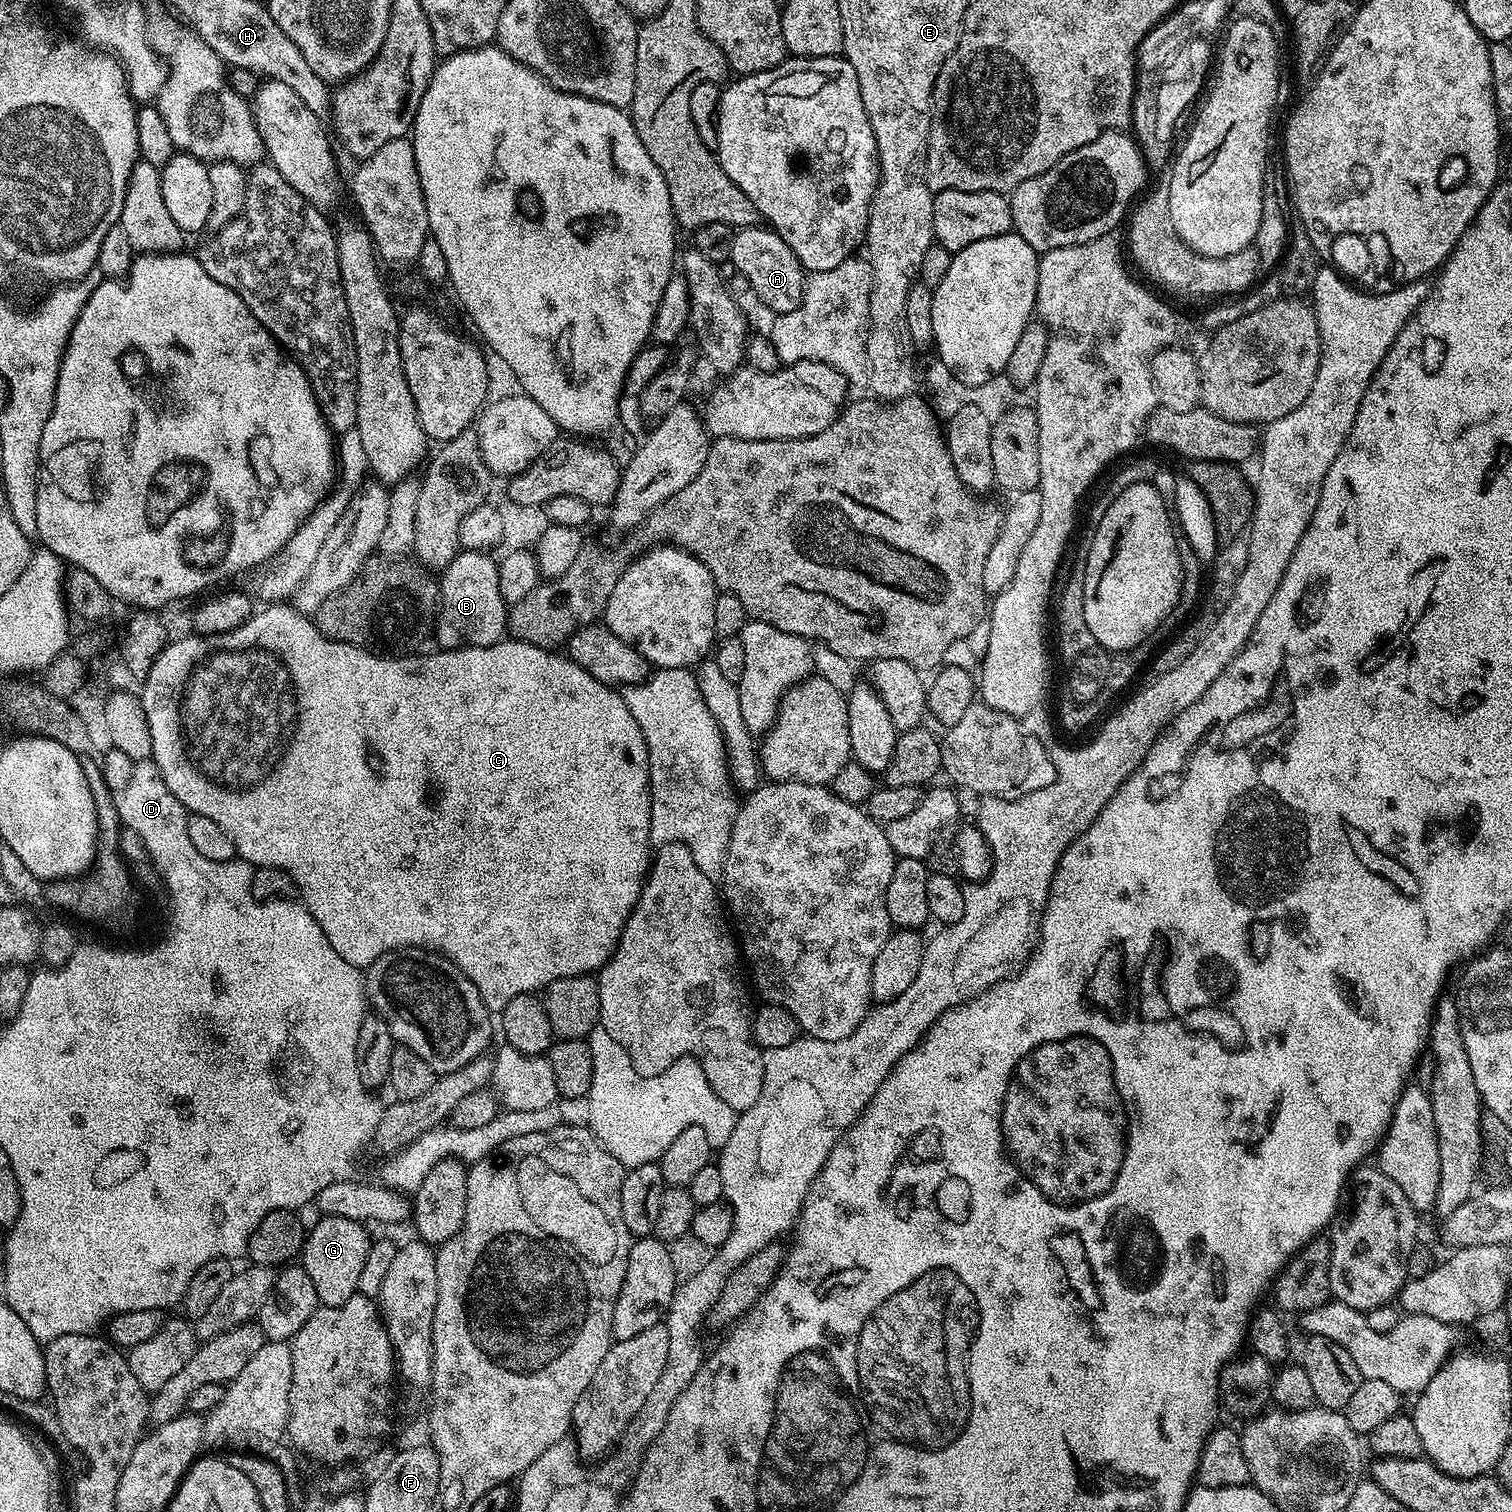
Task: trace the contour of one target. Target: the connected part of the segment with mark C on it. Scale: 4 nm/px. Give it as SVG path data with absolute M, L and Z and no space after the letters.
M272 602L261 608L264 609L261 612L260 609L253 611L251 618L232 632L213 636L187 634L188 636L182 637L181 640L173 639L160 651L154 666L150 666L147 678L142 681L141 688L144 689L139 689L138 695L150 730L150 759L160 771L160 777L164 779L164 785L168 787L170 794L176 796L178 802L182 802L182 806L187 808L189 813L218 822L218 826L222 826L222 830L230 834L230 842L234 842L239 859L248 861L256 868L281 868L292 875L299 899L318 922L318 926L322 926L330 946L334 946L334 950L338 950L338 954L342 954L342 958L346 958L346 962L350 962L355 968L367 969L369 964L382 958L382 954L397 952L400 948L426 948L439 952L441 956L454 962L454 966L458 966L462 974L470 978L478 994L492 1010L503 1009L504 1001L514 998L520 992L539 993L558 978L599 973L612 956L612 951L616 949L620 932L644 889L650 867L652 791L648 788L648 747L642 738L638 722L634 722L634 714L630 714L630 706L626 706L623 695L615 687L598 682L593 676L586 674L586 670L582 670L582 666L578 666L574 661L547 648L528 644L524 640L505 638L500 643L485 648L449 648L435 650L436 652L430 653L429 656L412 654L407 658L389 658L384 654L370 652L367 648L356 648L352 644L326 639L316 629L315 619L292 607L291 603Z

